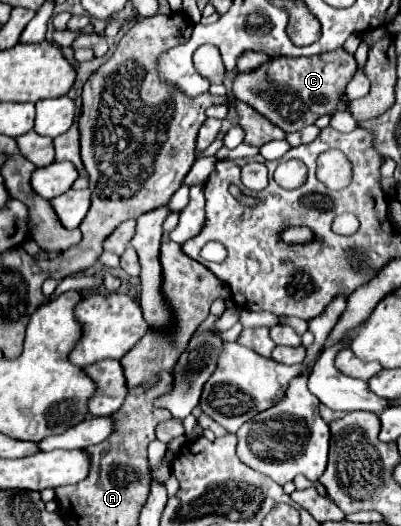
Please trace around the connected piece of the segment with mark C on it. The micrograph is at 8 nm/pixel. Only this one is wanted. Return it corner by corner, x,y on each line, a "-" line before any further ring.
344,48
310,58
280,56
280,58
270,58
268,62
260,64
256,70
238,72
232,82
232,92
236,100
250,104
272,124
276,124
278,128
290,134
304,126
314,124
324,114
334,114
340,106
340,100
336,100
336,92
346,90
356,70
358,70
358,62
354,54
346,52

